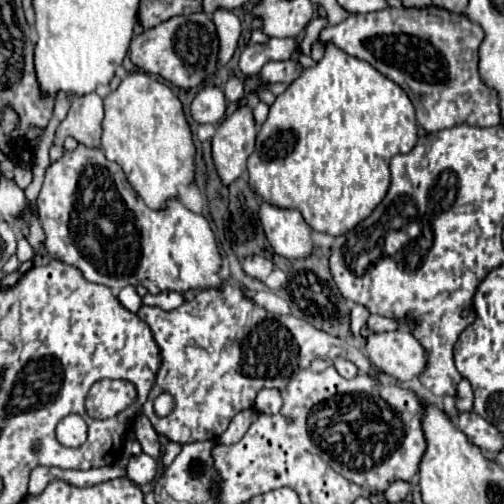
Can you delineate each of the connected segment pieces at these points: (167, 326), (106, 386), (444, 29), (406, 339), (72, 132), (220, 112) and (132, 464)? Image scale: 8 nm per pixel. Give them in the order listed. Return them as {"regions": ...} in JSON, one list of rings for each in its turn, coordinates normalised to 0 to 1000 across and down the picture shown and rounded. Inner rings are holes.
{"regions":[[[[444,563],[440,575],[401,575],[381,599],[337,619],[313,607],[278,607],[270,627],[298,647],[325,714],[286,806],[290,825],[313,861],[357,881],[429,873],[472,817],[504,806],[512,774],[560,774],[583,734],[611,730],[623,710],[667,714],[679,706],[702,718],[718,742],[734,742],[734,718],[702,683],[655,667],[599,631],[540,627],[508,603],[492,607],[476,575],[456,563]],[[317,778],[337,778],[349,794],[333,829],[313,829],[302,810]]],[[[194,754],[171,786],[171,817],[179,829],[218,829],[242,817],[242,810],[254,810],[262,798],[250,754]]],[[[766,16],[734,28],[694,28],[683,44],[635,63],[639,83],[663,83],[687,107],[742,131],[786,163],[821,202],[825,238],[845,262],[905,246],[988,250],[988,194],[948,151],[948,91],[960,63],[921,28],[881,16]]],[[[813,655],[738,663],[726,679],[726,698],[758,738],[790,758],[829,750],[849,722],[845,694]]],[[[194,187],[143,190],[131,238],[115,250],[107,286],[125,290],[135,270],[151,274],[159,286],[194,294],[198,290],[198,246],[202,246],[202,194]]],[[[405,171],[381,198],[381,234],[397,246],[433,246],[444,234],[448,194],[433,171]]],[[[274,901],[266,909],[258,909],[254,925],[250,925],[250,937],[254,937],[254,948],[266,956],[266,960],[290,960],[290,956],[302,956],[313,940],[313,925],[310,925],[310,913],[294,901]]]]}

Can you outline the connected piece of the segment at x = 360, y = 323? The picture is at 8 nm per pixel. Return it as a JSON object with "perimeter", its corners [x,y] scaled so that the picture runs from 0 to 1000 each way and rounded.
{"perimeter":[[[710,607],[710,615],[698,615],[698,627],[694,627],[694,651],[698,651],[702,663],[714,663],[714,655],[726,647],[730,627],[734,627],[730,611]]]}

